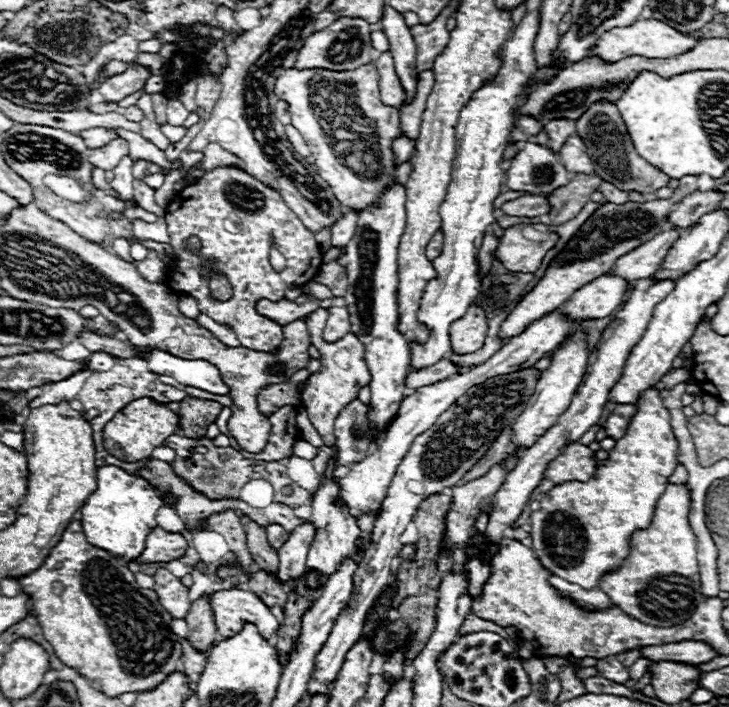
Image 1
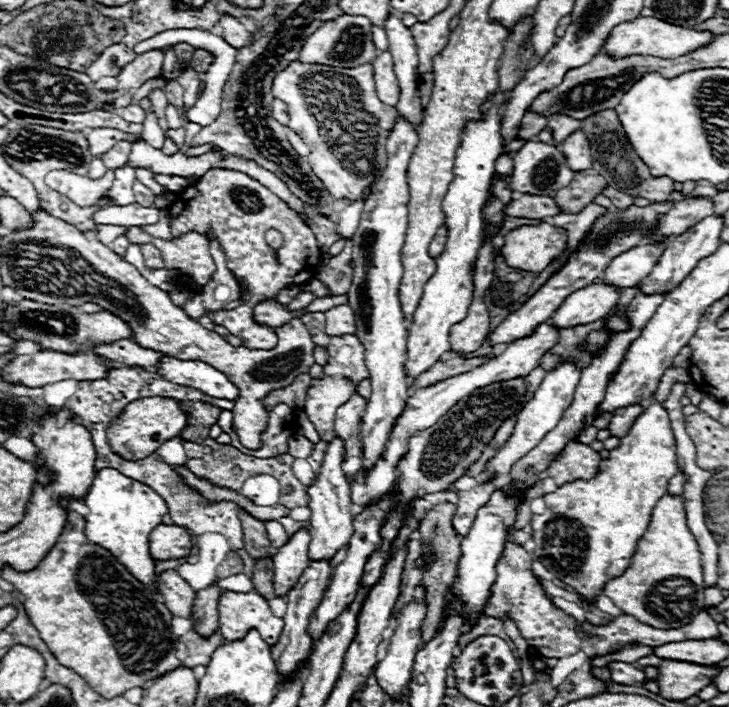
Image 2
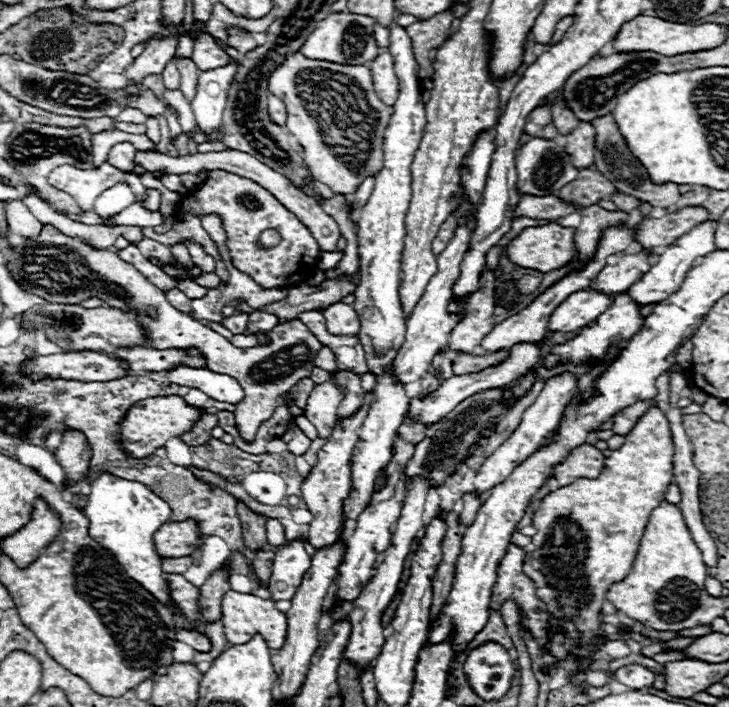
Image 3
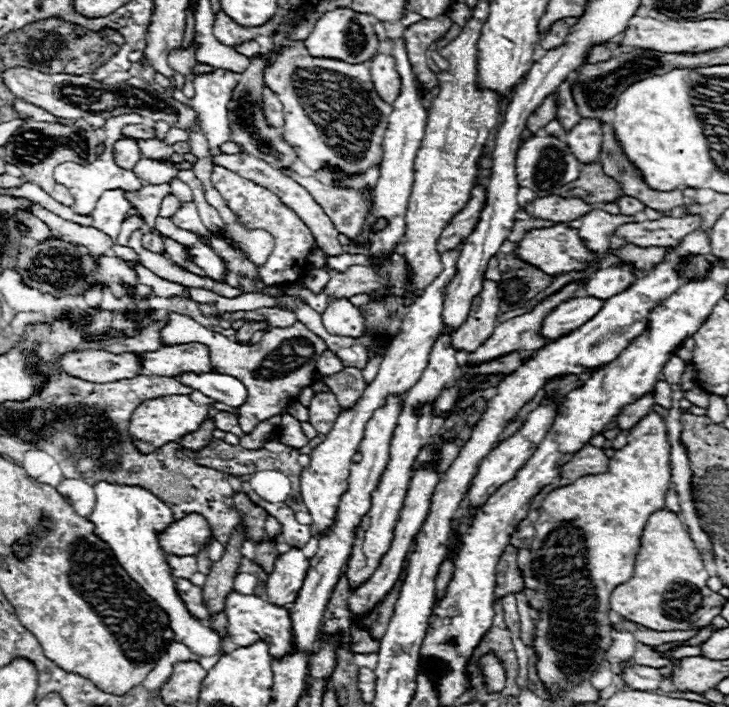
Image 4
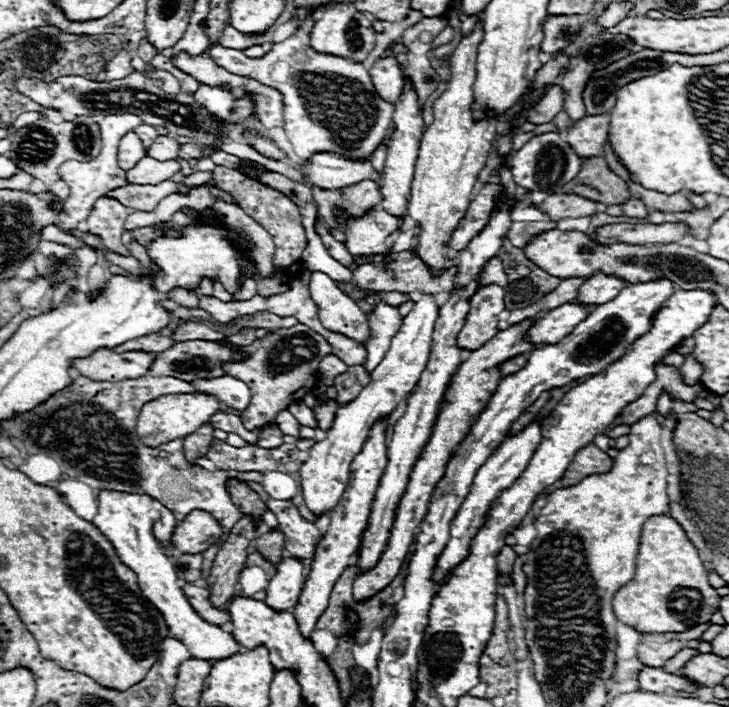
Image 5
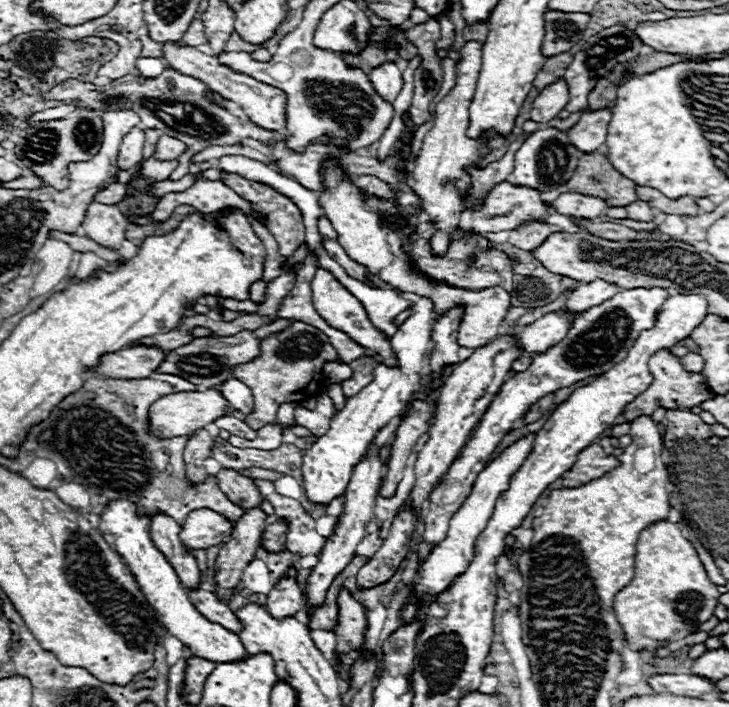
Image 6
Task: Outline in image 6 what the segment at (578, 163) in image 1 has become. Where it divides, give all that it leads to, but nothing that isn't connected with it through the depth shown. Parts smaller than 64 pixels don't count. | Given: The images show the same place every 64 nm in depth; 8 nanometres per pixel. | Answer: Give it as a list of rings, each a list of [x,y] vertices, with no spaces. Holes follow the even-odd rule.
[[[608,108],[582,114],[578,124],[568,130],[570,140],[574,142],[574,146],[578,146],[580,152],[598,150],[606,142],[610,118],[612,118],[612,112]]]

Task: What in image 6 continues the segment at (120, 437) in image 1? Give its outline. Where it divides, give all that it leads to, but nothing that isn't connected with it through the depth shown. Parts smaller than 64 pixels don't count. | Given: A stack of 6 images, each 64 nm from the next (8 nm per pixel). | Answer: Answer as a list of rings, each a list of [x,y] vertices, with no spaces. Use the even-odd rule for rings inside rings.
[[[206,388],[200,392],[176,392],[162,396],[154,406],[150,406],[150,432],[154,436],[172,438],[172,436],[188,436],[206,424],[214,422],[220,416],[230,412],[230,404],[216,388]]]

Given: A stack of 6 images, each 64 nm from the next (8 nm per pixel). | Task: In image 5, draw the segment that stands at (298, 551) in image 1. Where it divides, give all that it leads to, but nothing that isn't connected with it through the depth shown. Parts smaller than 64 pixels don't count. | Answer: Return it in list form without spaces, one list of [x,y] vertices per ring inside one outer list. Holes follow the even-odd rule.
[[[284,558],[266,590],[266,604],[278,612],[292,610],[302,594],[304,578],[298,558]]]

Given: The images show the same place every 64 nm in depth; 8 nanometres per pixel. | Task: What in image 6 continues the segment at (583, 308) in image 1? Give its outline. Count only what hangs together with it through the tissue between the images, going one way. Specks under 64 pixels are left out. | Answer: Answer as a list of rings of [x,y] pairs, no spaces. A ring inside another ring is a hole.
[[[558,310],[558,312],[550,312],[542,318],[538,318],[536,322],[524,326],[518,334],[518,346],[522,352],[528,354],[536,354],[536,352],[546,352],[548,348],[552,348],[554,344],[558,344],[566,332],[568,332],[568,324],[570,324],[570,314]]]

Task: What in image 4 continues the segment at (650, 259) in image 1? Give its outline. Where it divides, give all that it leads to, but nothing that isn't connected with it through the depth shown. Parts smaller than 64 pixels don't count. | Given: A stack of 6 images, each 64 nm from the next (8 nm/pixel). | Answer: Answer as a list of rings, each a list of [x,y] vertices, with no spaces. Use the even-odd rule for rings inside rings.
[[[608,266],[608,268],[600,268],[592,274],[592,278],[584,286],[584,292],[586,292],[586,296],[606,302],[608,298],[626,290],[634,280],[636,280],[636,276],[632,276],[628,268]]]

